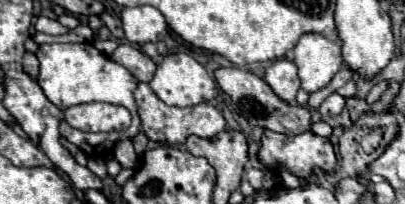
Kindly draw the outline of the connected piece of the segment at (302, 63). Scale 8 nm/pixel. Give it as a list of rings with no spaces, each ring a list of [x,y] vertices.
[[[303,34],[293,50],[295,64],[299,68],[301,88],[311,92],[321,90],[341,70],[341,40],[337,36]]]

